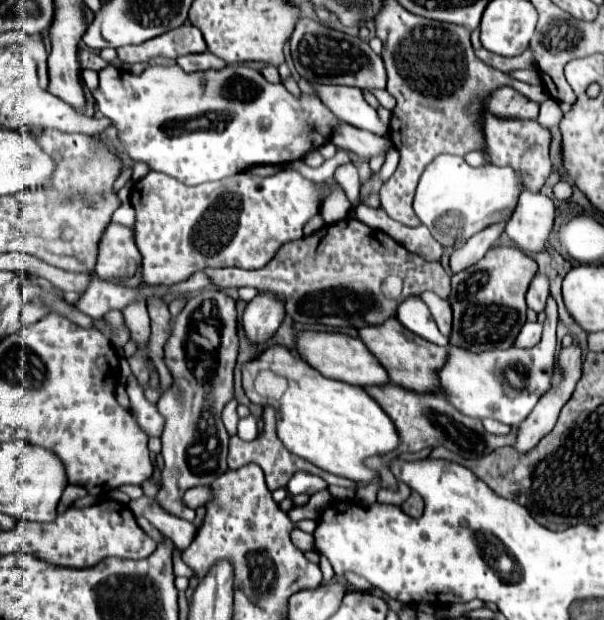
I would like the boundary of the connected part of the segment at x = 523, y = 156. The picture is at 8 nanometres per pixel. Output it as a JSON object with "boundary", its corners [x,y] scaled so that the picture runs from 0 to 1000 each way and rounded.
{"boundary":[[[811,182],[801,185],[801,221],[811,250],[811,263],[825,269],[848,269],[864,279],[868,295],[881,308],[894,308],[904,285],[911,282],[911,227],[914,215],[907,205],[894,202],[891,195],[861,195],[861,192],[825,192]]]}

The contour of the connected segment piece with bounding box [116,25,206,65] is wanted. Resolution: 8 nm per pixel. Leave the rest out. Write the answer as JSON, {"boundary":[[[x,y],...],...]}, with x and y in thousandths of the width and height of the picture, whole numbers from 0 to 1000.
{"boundary":[[[301,40],[288,50],[278,50],[258,63],[238,66],[232,73],[195,76],[192,85],[205,102],[242,102],[252,92],[278,92],[295,95],[315,85],[338,85],[341,69],[334,53],[321,40]]]}

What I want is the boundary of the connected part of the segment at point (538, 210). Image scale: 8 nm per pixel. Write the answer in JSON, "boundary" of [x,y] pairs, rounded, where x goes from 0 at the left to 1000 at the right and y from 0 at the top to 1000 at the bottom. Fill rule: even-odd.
{"boundary":[[[868,308],[834,376],[868,408],[897,408],[911,398],[917,340],[917,327],[904,315]]]}

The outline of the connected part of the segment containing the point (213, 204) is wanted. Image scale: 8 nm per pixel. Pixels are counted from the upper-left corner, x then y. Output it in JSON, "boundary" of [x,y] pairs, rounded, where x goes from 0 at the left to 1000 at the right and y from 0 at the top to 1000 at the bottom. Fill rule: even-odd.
{"boundary":[[[467,273],[447,285],[427,285],[414,276],[391,279],[368,292],[334,295],[325,302],[298,298],[281,282],[248,276],[219,302],[219,334],[225,337],[225,395],[238,415],[238,456],[242,460],[291,460],[308,453],[318,440],[344,431],[437,431],[477,389],[497,385],[503,363],[530,340],[533,295],[503,289],[483,273]]]}

